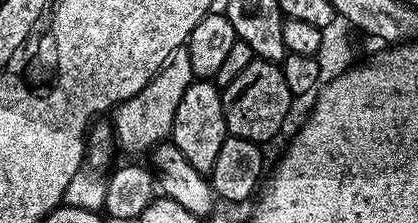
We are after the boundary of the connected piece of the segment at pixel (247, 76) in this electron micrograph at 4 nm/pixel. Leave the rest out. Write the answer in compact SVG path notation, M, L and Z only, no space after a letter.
M258 58L250 59L250 64L245 64L233 76L229 85L224 85L221 93L223 114L225 115L225 130L230 136L238 136L250 140L252 144L265 146L265 143L280 130L289 116L289 107L295 103L292 90L287 86L287 78L283 78L280 67L276 63Z

